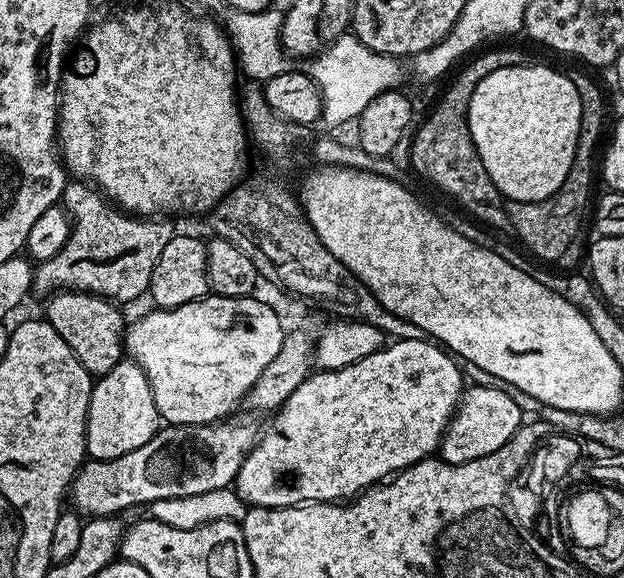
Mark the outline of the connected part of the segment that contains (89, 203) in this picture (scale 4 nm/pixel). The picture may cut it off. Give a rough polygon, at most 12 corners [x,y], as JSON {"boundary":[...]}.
{"boundary":[[68,181],[71,231],[34,293],[116,304],[151,288],[170,221],[132,216]]}

